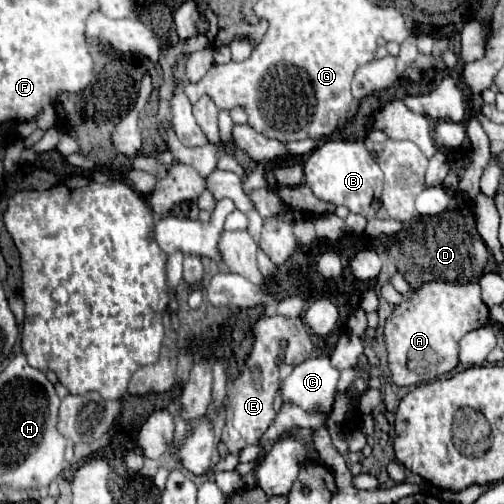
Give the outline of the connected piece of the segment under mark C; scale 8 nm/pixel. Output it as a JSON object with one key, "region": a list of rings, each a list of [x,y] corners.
{"region":[[[310,357],[296,365],[290,377],[282,383],[282,399],[300,405],[312,413],[320,409],[328,413],[334,405],[334,391],[340,379],[340,371],[330,365],[328,357]]]}

